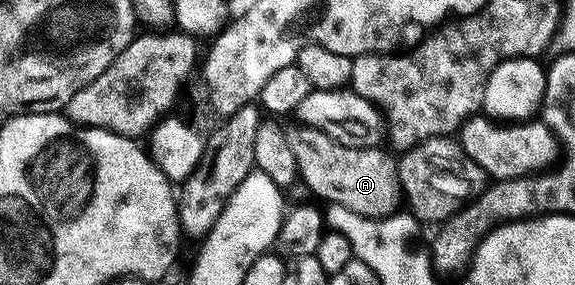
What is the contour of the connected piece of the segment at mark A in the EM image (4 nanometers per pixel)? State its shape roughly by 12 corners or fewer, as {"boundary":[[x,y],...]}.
{"boundary":[[287,128],[301,184],[330,205],[393,217],[403,196],[385,148]]}

